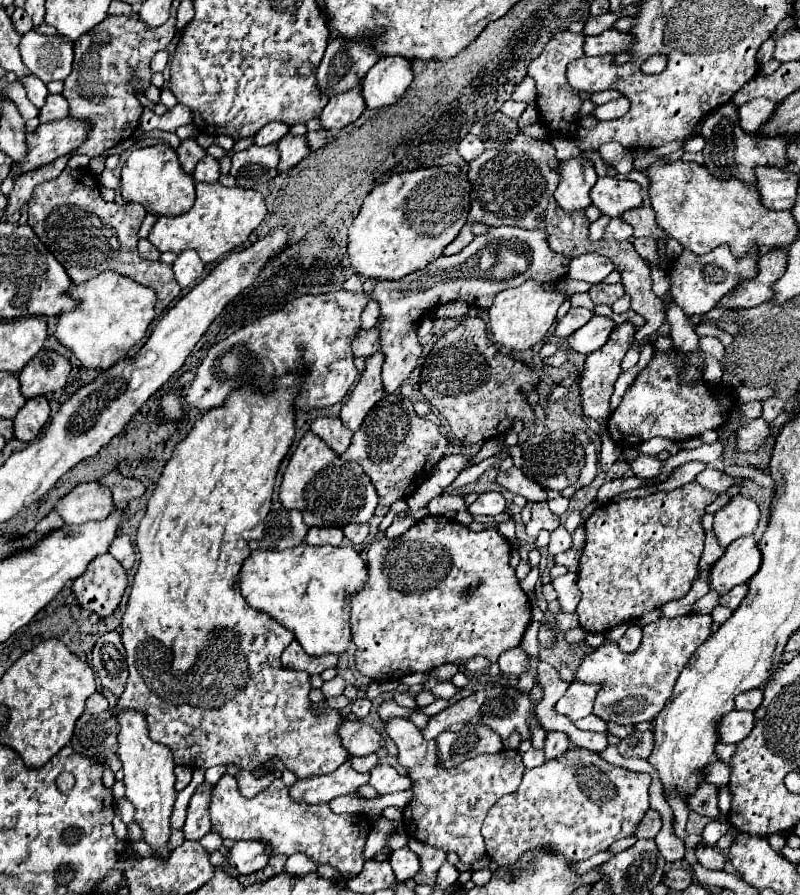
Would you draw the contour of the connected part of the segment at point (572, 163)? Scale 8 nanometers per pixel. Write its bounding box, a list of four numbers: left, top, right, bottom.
[555,154,597,212]

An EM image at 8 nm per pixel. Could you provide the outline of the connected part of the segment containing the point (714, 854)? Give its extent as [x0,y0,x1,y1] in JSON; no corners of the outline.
[695,846,725,870]

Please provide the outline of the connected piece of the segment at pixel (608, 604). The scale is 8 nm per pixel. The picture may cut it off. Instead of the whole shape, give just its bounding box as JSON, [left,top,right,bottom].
[579,482,717,634]

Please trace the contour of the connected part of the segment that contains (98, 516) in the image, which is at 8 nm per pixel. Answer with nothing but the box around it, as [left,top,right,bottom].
[55,482,115,524]

